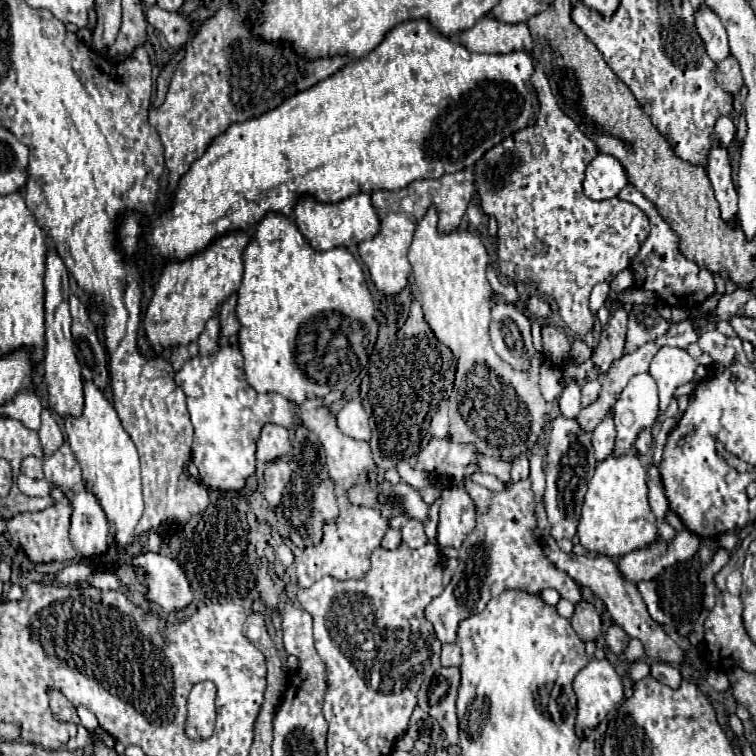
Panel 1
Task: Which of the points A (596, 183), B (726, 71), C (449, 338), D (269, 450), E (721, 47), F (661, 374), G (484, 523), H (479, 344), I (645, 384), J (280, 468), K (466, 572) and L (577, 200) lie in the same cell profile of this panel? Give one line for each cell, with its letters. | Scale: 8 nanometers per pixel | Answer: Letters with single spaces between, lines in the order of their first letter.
A
B
C H
D
E
F
G K
I
J
L

